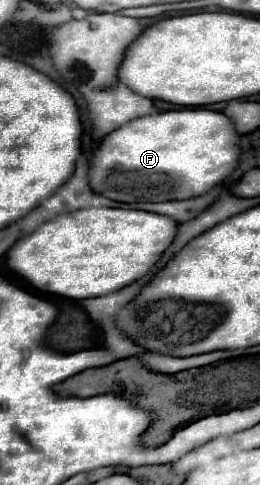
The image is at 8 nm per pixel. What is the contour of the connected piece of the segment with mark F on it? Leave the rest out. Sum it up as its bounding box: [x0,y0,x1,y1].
[88,110,238,202]

